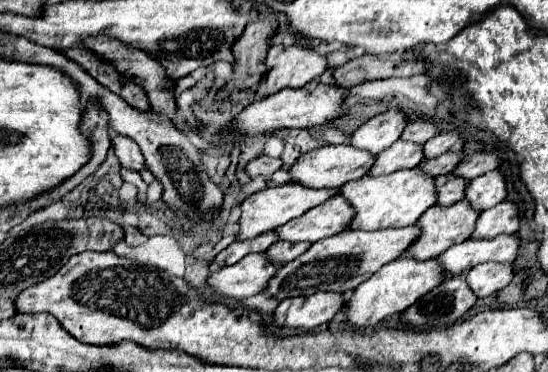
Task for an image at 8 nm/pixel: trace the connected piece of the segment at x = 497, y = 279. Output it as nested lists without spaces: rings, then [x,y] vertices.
[[[483,263],[471,267],[467,273],[467,283],[477,297],[489,297],[511,283],[515,269],[511,263]]]

